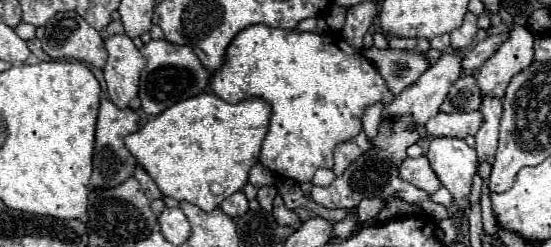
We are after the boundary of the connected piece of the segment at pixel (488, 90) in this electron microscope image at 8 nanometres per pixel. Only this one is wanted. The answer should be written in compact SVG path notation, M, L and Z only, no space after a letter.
M511 27L509 39L479 69L477 85L481 89L481 99L483 97L503 99L503 93L511 77L515 77L515 73L521 73L527 65L531 65L531 61L533 61L533 33L527 27Z

